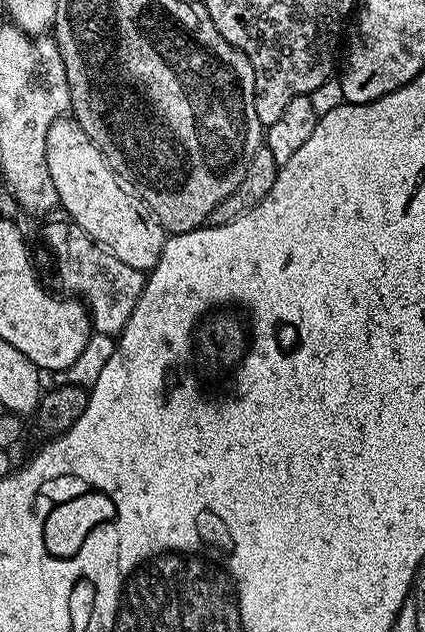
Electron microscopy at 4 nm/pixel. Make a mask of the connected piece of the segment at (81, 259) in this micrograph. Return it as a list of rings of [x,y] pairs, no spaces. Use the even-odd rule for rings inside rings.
[[[63,217],[44,225],[43,243],[55,258],[59,283],[67,290],[64,292],[82,300],[91,317],[92,328],[100,335],[120,335],[133,309],[137,309],[145,282],[144,272],[133,269],[133,265],[125,265],[125,261],[117,261],[117,257],[97,245],[81,225]]]

